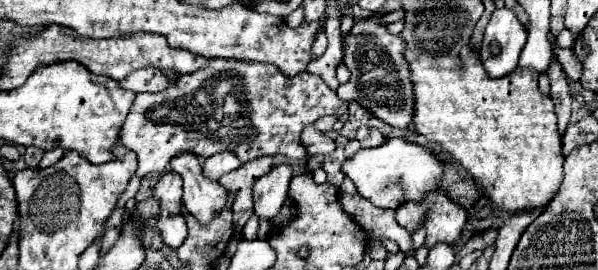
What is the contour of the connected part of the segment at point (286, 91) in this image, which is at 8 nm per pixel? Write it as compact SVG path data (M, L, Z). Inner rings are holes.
M213 58L203 68L181 74L167 90L157 94L137 94L135 104L131 106L131 112L123 124L121 132L121 144L131 148L139 158L137 174L131 178L131 184L123 192L123 196L117 202L115 212L105 222L105 230L119 228L121 214L125 210L125 202L133 198L139 190L139 182L149 172L163 172L167 162L183 152L191 152L201 158L209 158L219 152L233 152L243 164L263 156L263 154L285 154L289 158L301 160L307 156L307 150L301 146L301 132L305 126L313 124L317 118L325 114L341 116L347 112L347 102L339 100L335 90L331 90L319 76L311 72L301 72L293 78L287 78L281 74L281 70L273 64L261 64L261 62L245 62L245 60L229 60L229 58Z

